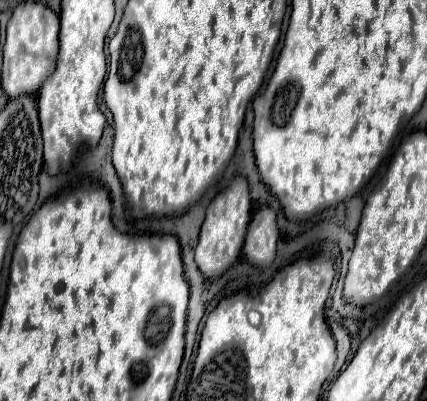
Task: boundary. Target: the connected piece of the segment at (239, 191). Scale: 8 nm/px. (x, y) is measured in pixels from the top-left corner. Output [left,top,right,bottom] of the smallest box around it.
[195,176,251,280]

